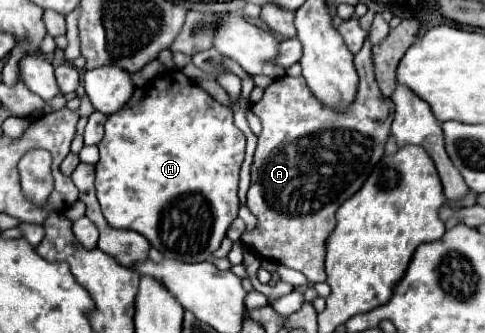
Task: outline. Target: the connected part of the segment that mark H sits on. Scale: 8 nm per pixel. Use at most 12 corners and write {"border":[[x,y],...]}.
{"border":[[185,75],[107,117],[111,227],[197,263],[237,217],[245,135]]}

